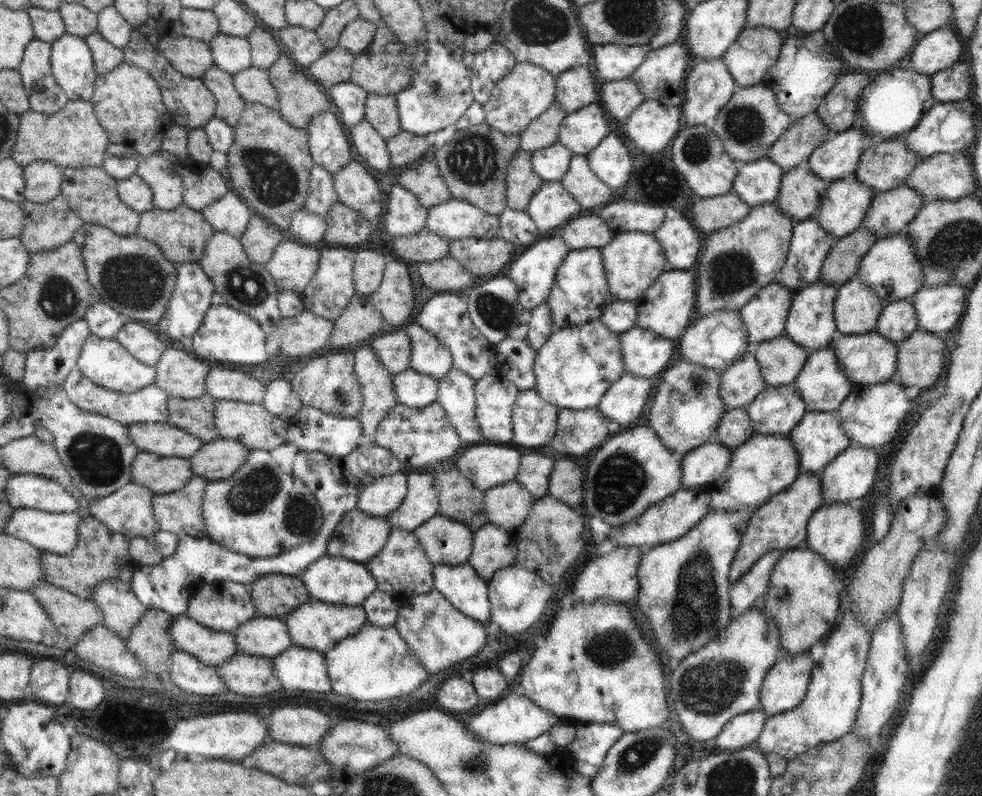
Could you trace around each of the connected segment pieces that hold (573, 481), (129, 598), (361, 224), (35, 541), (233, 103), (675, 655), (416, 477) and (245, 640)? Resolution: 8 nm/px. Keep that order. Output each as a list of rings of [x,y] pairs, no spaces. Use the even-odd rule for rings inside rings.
[[[556,459],[550,473],[547,494],[568,504],[578,506],[584,498],[582,468],[570,460]]]
[[[122,579],[105,580],[92,593],[94,604],[100,608],[103,625],[118,638],[127,639],[147,608],[136,598],[131,583]]]
[[[340,201],[334,203],[334,206],[324,215],[326,222],[326,242],[336,242],[344,244],[360,244],[364,242],[370,232],[372,232],[372,222],[362,218],[358,211],[352,210],[349,206]]]
[[[14,509],[10,519],[4,525],[4,534],[20,538],[28,542],[41,552],[66,555],[72,552],[74,545],[78,543],[78,523],[80,516],[76,511],[71,513],[54,514],[36,509]]]
[[[213,64],[200,79],[216,100],[215,116],[230,126],[236,126],[242,111],[246,109],[246,102],[234,89],[233,75]]]
[[[709,510],[709,513],[702,520],[698,522],[693,529],[690,529],[684,536],[678,538],[678,540],[672,540],[670,542],[661,542],[660,544],[644,549],[642,552],[642,559],[640,559],[640,565],[638,565],[637,580],[640,584],[640,591],[638,591],[638,601],[636,606],[640,606],[640,614],[646,616],[648,620],[648,626],[650,626],[650,634],[652,634],[652,642],[654,642],[654,634],[656,634],[656,646],[662,648],[662,652],[670,658],[670,660],[682,660],[686,658],[688,654],[700,650],[702,646],[706,646],[710,640],[714,640],[722,635],[721,633],[726,630],[726,626],[731,623],[732,618],[732,605],[730,605],[730,595],[728,594],[731,587],[729,580],[730,566],[734,557],[736,556],[738,547],[740,547],[740,539],[744,535],[744,531],[748,528],[748,520],[750,515],[738,514],[738,512],[724,512],[724,510]]]
[[[410,473],[407,476],[408,492],[398,509],[384,517],[393,528],[415,531],[423,522],[438,512],[438,492],[434,490],[433,474]]]
[[[257,615],[232,634],[238,651],[248,656],[272,659],[293,645],[285,621],[280,618]]]

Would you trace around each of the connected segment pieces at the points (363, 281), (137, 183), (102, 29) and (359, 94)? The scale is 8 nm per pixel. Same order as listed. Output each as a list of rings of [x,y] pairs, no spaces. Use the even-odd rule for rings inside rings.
[[[356,250],[353,281],[358,295],[370,296],[378,290],[384,274],[384,256],[372,250]]]
[[[136,173],[128,178],[117,180],[117,193],[126,206],[139,214],[155,207],[152,189]]]
[[[110,5],[97,12],[97,30],[112,45],[124,48],[130,40],[134,26],[120,15],[114,5]]]
[[[352,81],[338,82],[326,91],[333,110],[343,126],[348,129],[364,119],[368,93]]]

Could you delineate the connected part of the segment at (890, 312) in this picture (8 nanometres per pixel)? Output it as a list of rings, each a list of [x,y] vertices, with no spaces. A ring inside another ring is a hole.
[[[906,300],[888,303],[881,310],[876,326],[877,334],[898,344],[917,330],[914,308]]]

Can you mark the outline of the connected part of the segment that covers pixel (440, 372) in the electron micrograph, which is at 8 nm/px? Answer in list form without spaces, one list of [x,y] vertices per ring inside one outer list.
[[[417,323],[403,330],[410,338],[409,367],[438,381],[443,379],[452,368],[452,358],[446,346],[442,346],[434,334],[428,333]]]

